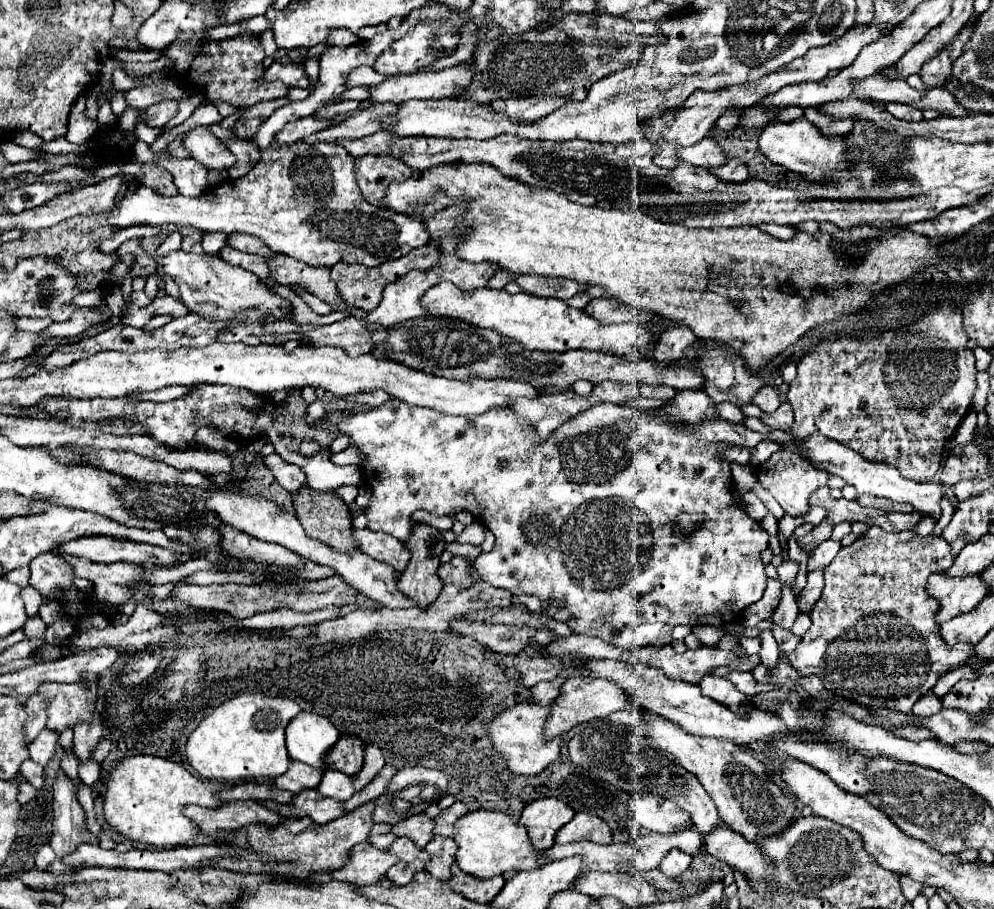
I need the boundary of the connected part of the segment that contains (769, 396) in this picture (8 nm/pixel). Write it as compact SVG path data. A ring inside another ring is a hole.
M763 386L755 396L753 396L753 404L757 404L763 412L775 412L781 404L779 392L775 388L767 388Z

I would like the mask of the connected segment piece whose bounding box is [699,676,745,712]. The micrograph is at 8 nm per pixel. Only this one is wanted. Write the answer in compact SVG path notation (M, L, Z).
M705 676L701 682L699 682L699 688L701 688L701 694L729 706L731 710L737 712L739 704L745 700L745 696L727 680L727 678L719 678L719 676Z

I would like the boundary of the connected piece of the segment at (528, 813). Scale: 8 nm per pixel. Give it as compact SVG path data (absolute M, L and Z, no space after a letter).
M543 798L527 804L521 812L519 824L525 826L531 846L535 850L549 850L559 828L563 828L575 812L557 798Z

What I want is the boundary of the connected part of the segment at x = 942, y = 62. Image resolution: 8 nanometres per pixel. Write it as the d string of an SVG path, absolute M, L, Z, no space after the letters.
M945 46L945 50L941 50L941 54L937 54L937 58L933 58L933 62L925 62L925 66L921 68L921 78L923 82L933 88L933 86L941 86L945 82L947 76L951 76L951 64L953 60L961 54L961 46Z

